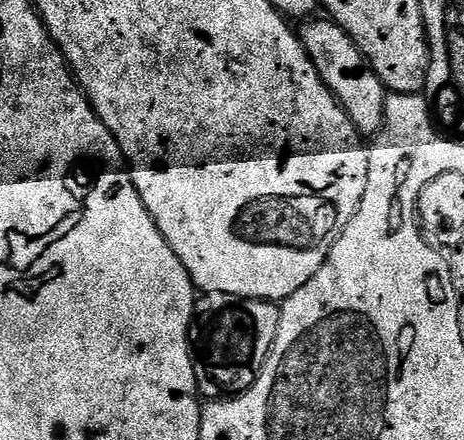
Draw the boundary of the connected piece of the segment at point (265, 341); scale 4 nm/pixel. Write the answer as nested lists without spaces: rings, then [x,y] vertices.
[[[216,293],[206,298],[207,302],[198,306],[194,321],[191,322],[191,347],[197,362],[195,376],[199,379],[200,394],[219,399],[224,395],[243,393],[259,377],[267,362],[269,351],[277,335],[280,306],[270,301],[254,301],[248,297],[230,297]]]

